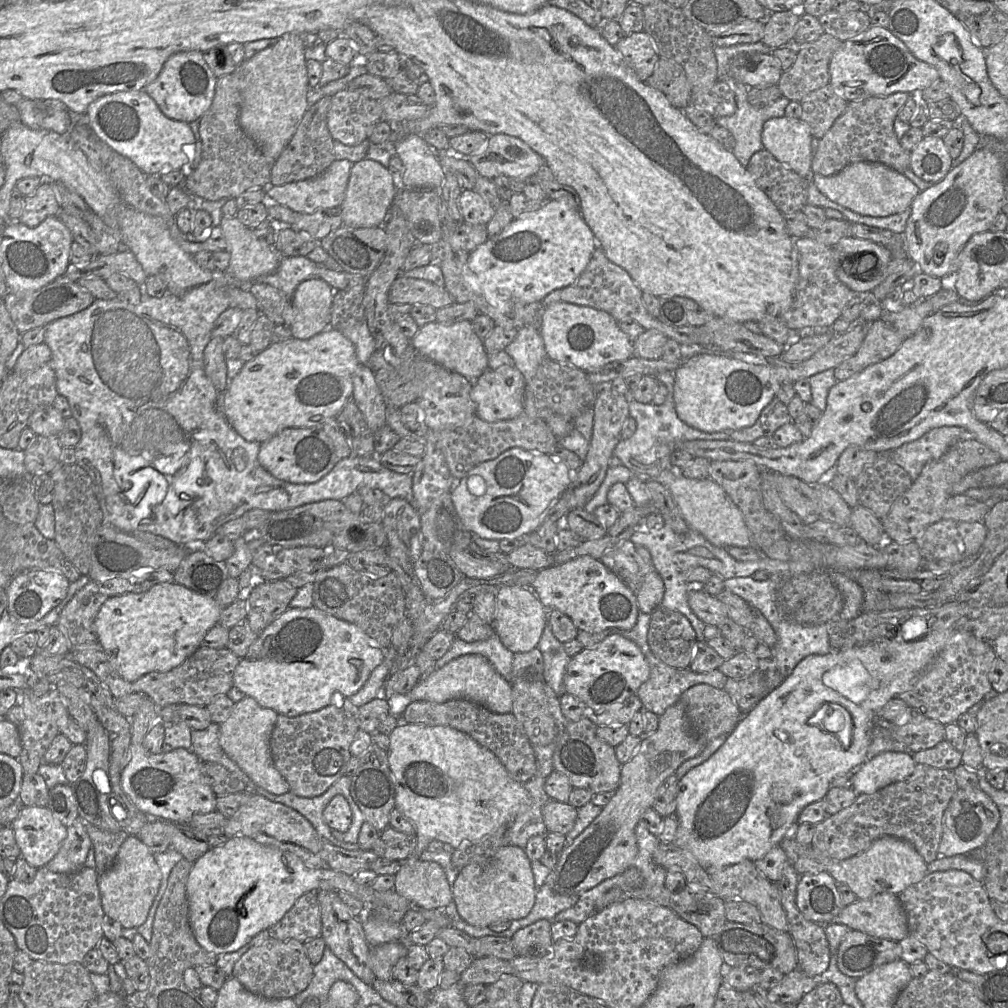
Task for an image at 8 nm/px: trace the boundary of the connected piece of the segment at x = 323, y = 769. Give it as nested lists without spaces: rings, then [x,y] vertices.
[[[345,697],[340,705],[330,704],[318,711],[295,717],[278,714],[270,737],[270,752],[274,765],[288,782],[290,792],[300,797],[317,797],[325,793],[345,774],[351,757],[350,746],[359,730],[359,716],[359,707],[355,706],[348,697]]]

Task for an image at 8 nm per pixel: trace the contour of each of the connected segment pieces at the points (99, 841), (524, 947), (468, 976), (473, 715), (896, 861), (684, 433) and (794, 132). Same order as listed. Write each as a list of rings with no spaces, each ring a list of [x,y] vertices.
[[[85,823],[85,828],[94,849],[95,870],[101,875],[113,865],[121,845],[129,834],[124,830],[107,832],[91,823]]]
[[[541,919],[519,929],[512,936],[512,943],[517,956],[542,958],[552,950],[551,922]]]
[[[496,957],[474,958],[470,966],[461,974],[463,985],[489,985],[498,981],[502,976],[513,973],[510,961]]]
[[[461,698],[443,703],[419,700],[412,701],[406,707],[403,718],[409,724],[448,726],[468,734],[481,746],[490,750],[503,764],[509,775],[522,784],[529,781],[537,771],[534,749],[523,726],[511,712],[498,714],[476,702]]]
[[[884,836],[865,851],[844,860],[831,858],[814,848],[812,844],[800,844],[794,837],[786,837],[778,845],[791,862],[796,862],[800,856],[815,859],[838,883],[845,883],[860,900],[868,899],[878,893],[899,895],[907,887],[921,881],[927,874],[927,863],[916,851],[914,846],[902,839]]]
[[[663,372],[653,376],[664,384],[668,389],[666,400],[661,405],[655,405],[652,402],[644,404],[631,399],[629,402],[629,417],[635,419],[636,431],[628,439],[620,440],[614,448],[613,454],[618,457],[622,465],[629,468],[635,475],[648,475],[650,478],[656,478],[665,469],[672,469],[671,454],[677,449],[677,444],[686,440],[708,440],[708,439],[730,439],[729,432],[708,433],[695,429],[684,423],[677,415],[674,403],[674,374],[672,372]]]
[[[786,116],[771,118],[763,125],[761,141],[786,167],[801,177],[812,177],[812,134],[806,122]]]

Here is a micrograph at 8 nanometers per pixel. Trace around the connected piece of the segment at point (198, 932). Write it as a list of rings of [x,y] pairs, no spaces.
[[[247,836],[232,837],[198,858],[188,876],[186,890],[195,939],[206,951],[216,955],[235,952],[259,932],[268,930],[283,918],[298,898],[311,890],[345,891],[363,904],[384,905],[400,913],[418,909],[426,921],[434,921],[442,928],[451,925],[444,909],[417,908],[394,889],[377,891],[356,883],[353,876],[344,872],[310,868],[293,853],[258,843]]]

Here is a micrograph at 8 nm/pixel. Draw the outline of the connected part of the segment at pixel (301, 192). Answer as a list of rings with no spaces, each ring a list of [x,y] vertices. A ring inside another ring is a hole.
[[[335,160],[322,174],[307,180],[290,182],[281,186],[270,185],[265,190],[266,198],[273,203],[286,206],[296,213],[312,214],[320,209],[341,206],[354,163],[349,160]]]

